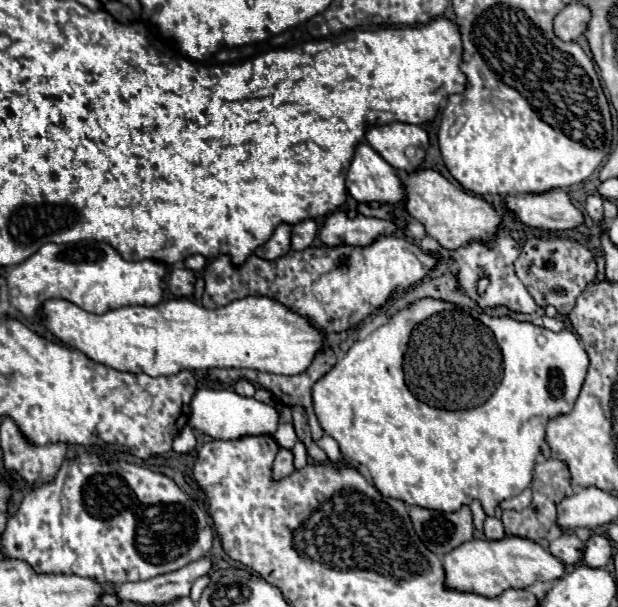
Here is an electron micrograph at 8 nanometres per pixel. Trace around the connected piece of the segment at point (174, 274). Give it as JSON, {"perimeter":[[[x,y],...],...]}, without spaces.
{"perimeter":[[[174,268],[170,272],[168,288],[178,298],[190,298],[194,294],[194,274],[188,268]]]}

